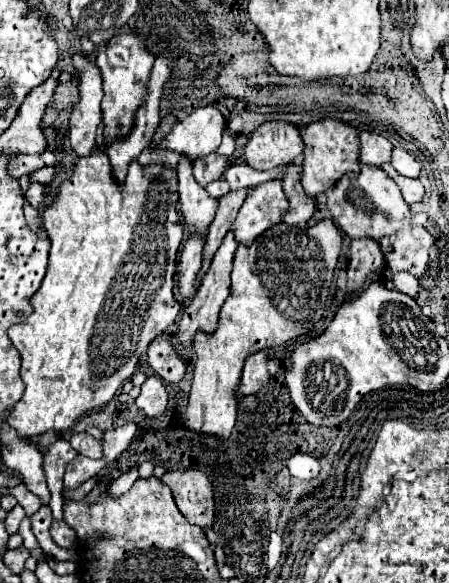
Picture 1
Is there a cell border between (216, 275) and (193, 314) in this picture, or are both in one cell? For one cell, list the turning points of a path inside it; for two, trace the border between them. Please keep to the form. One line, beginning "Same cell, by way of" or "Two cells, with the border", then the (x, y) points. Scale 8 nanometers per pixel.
Same cell, by way of (216, 285), (208, 303), (198, 317)

